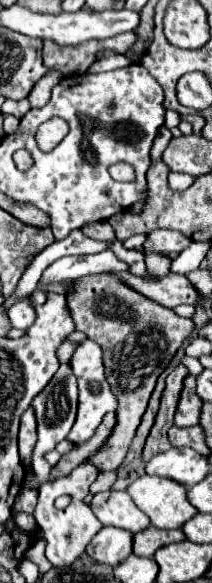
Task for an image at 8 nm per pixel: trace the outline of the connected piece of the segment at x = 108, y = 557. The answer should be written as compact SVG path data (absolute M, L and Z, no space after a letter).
M105 526L101 528L93 540L87 544L87 554L103 564L119 564L131 554L133 534L127 530Z

